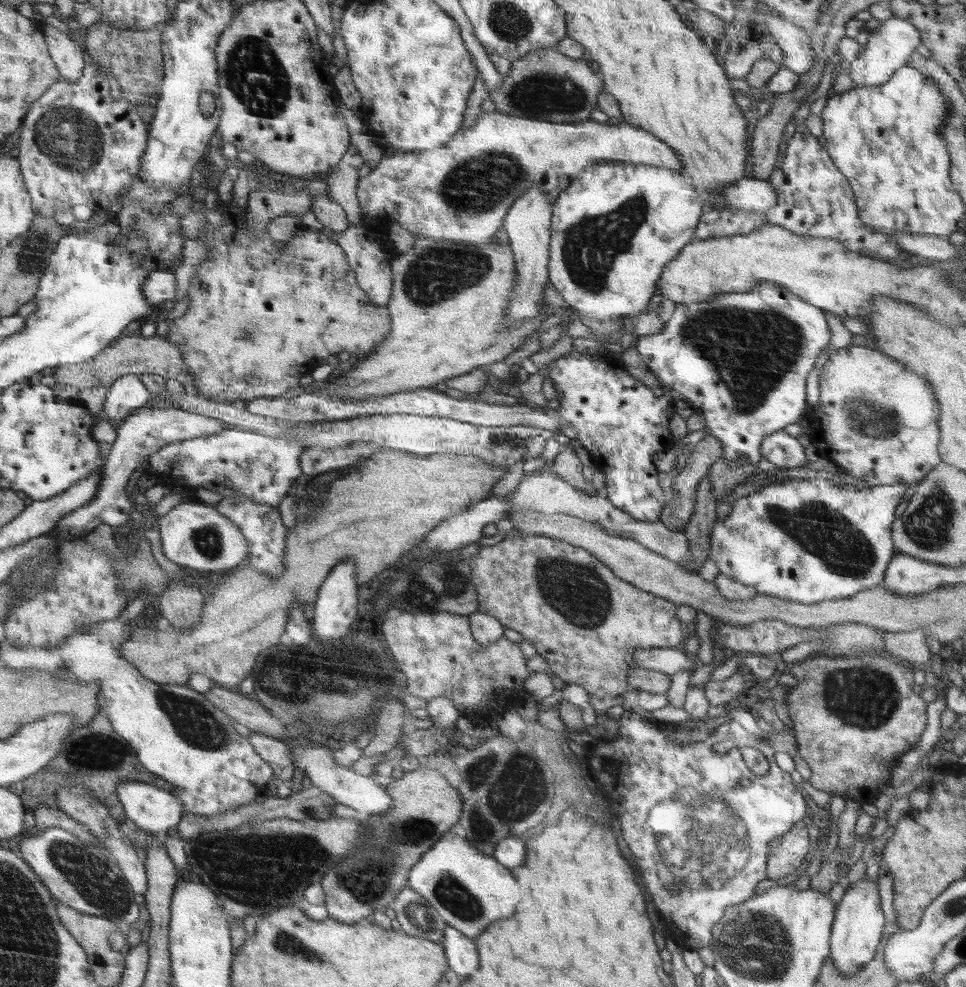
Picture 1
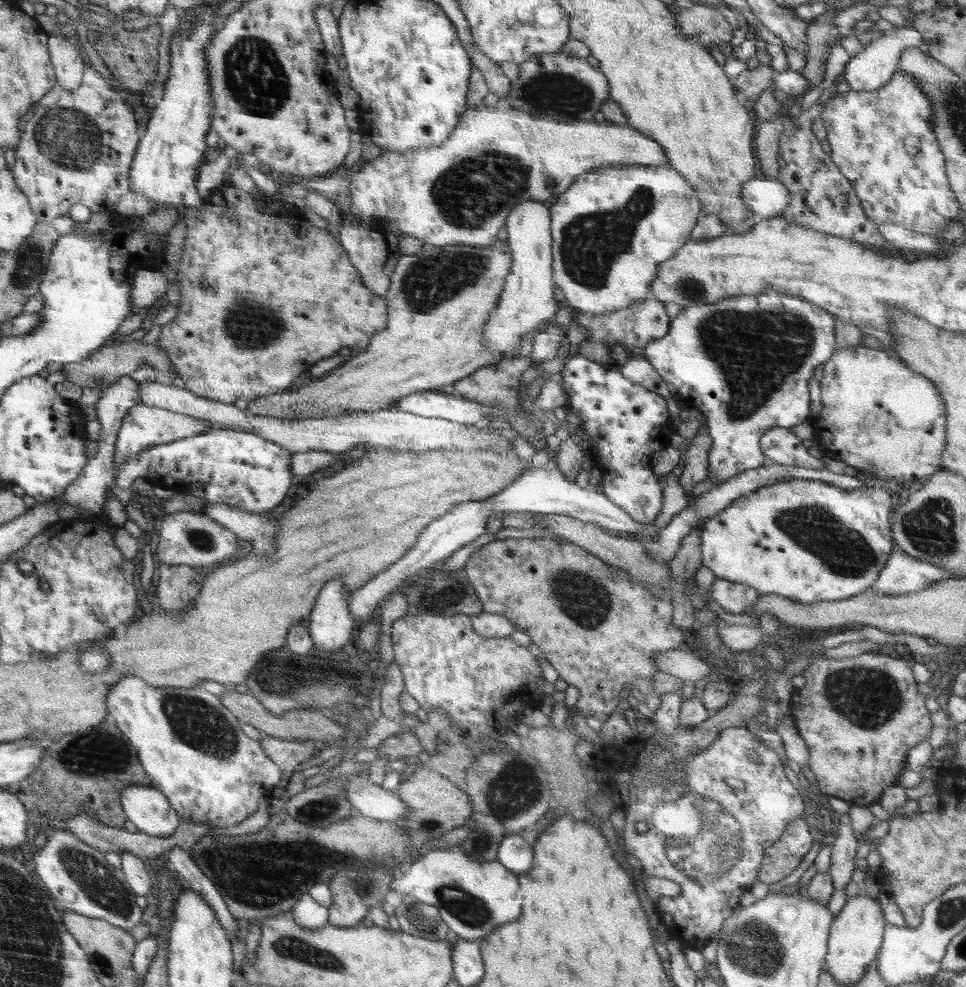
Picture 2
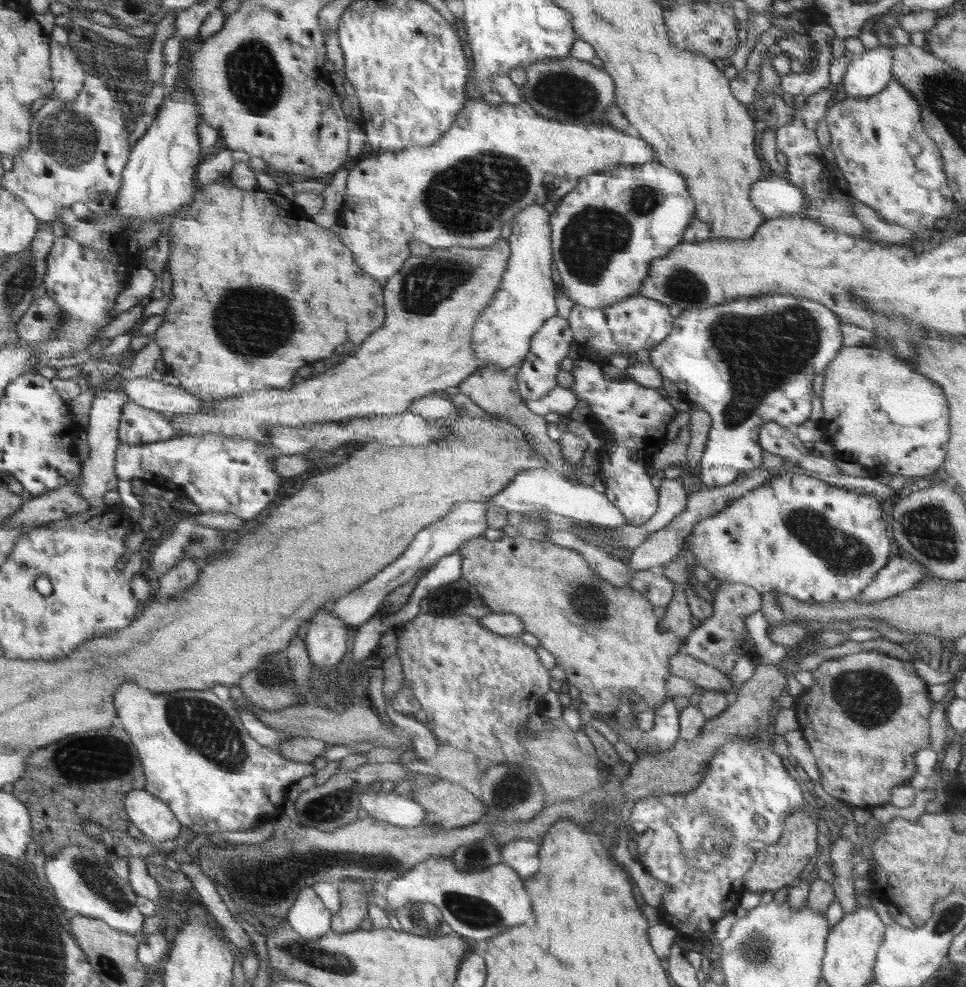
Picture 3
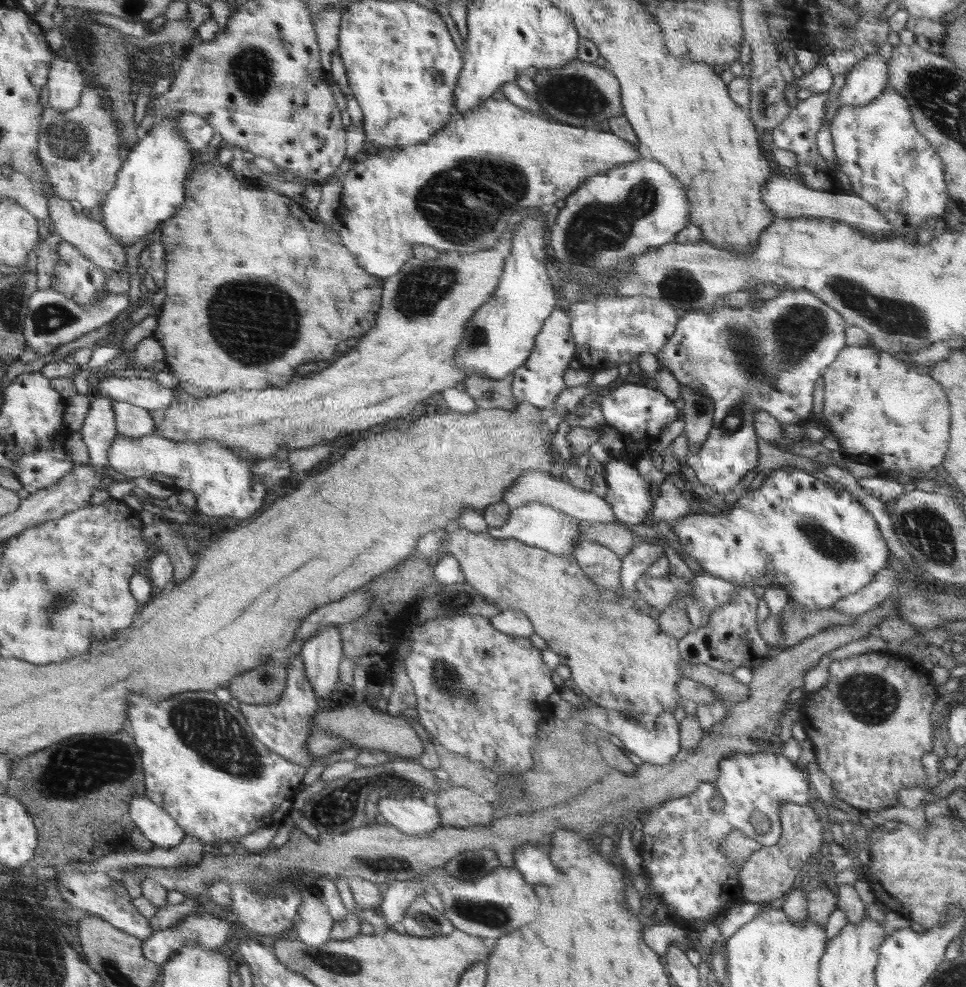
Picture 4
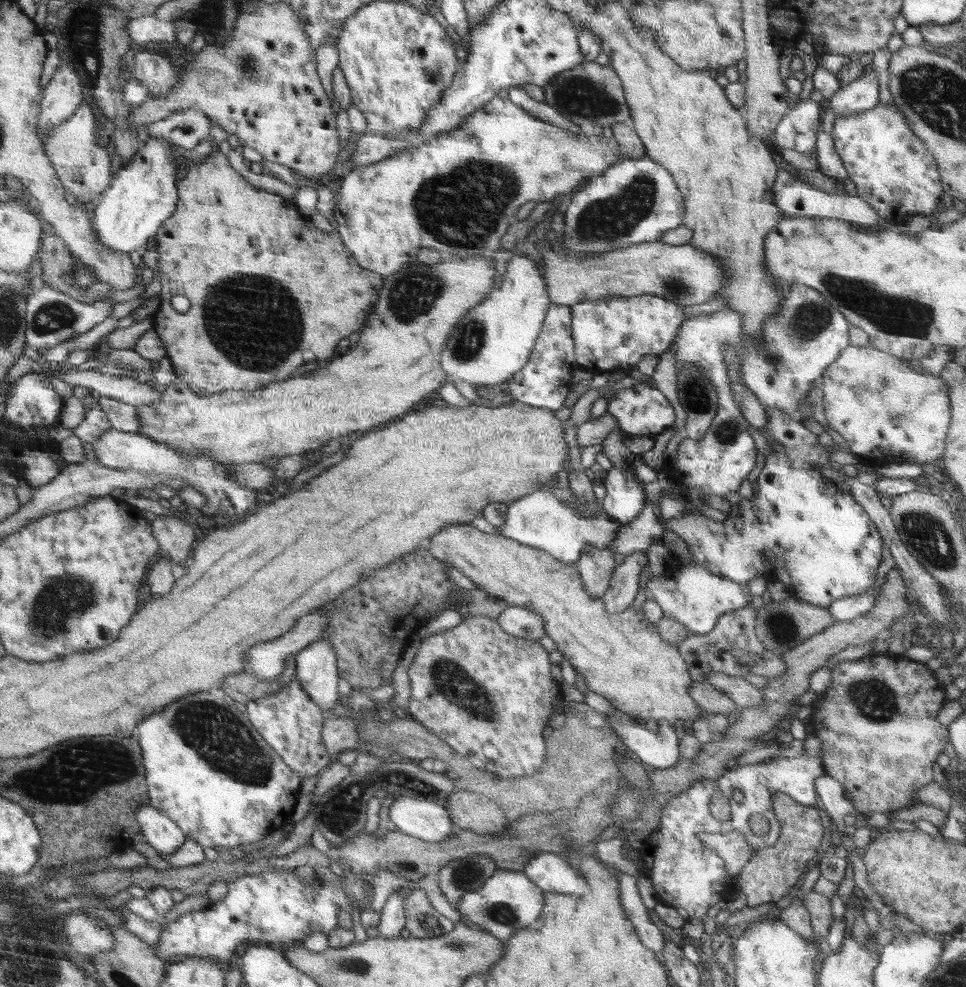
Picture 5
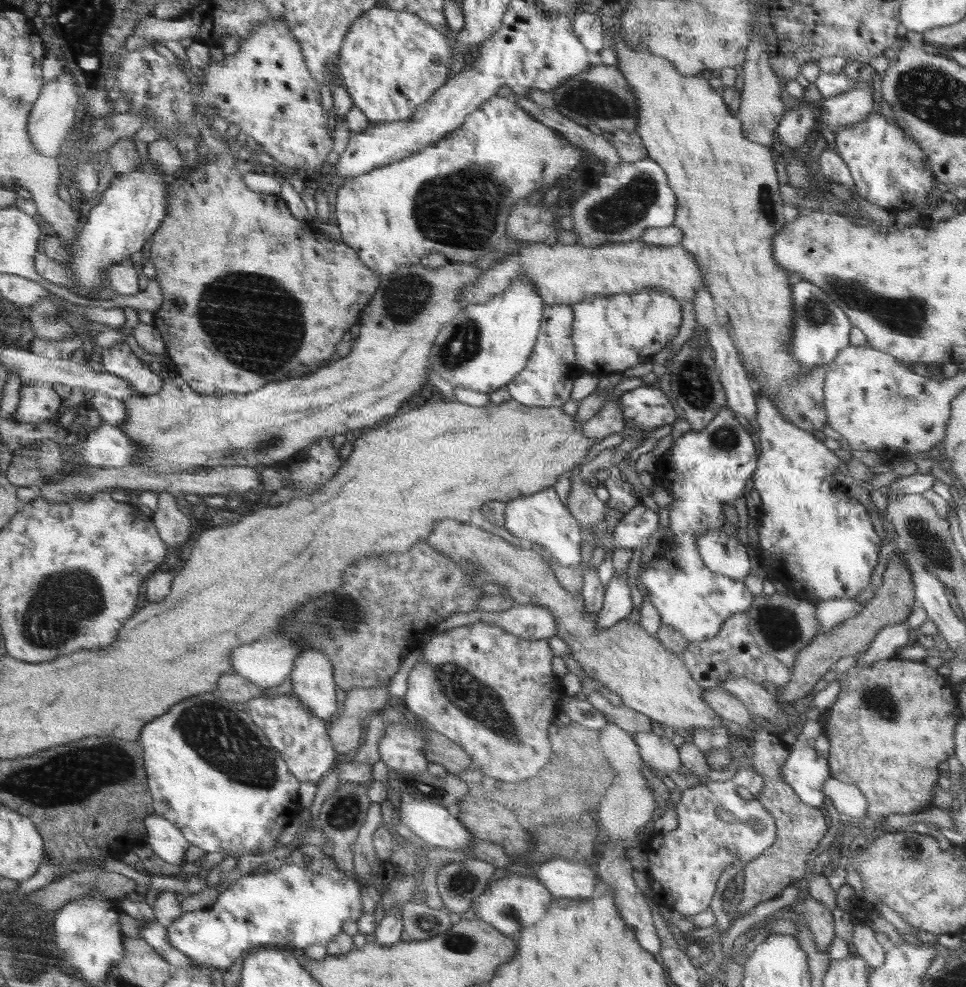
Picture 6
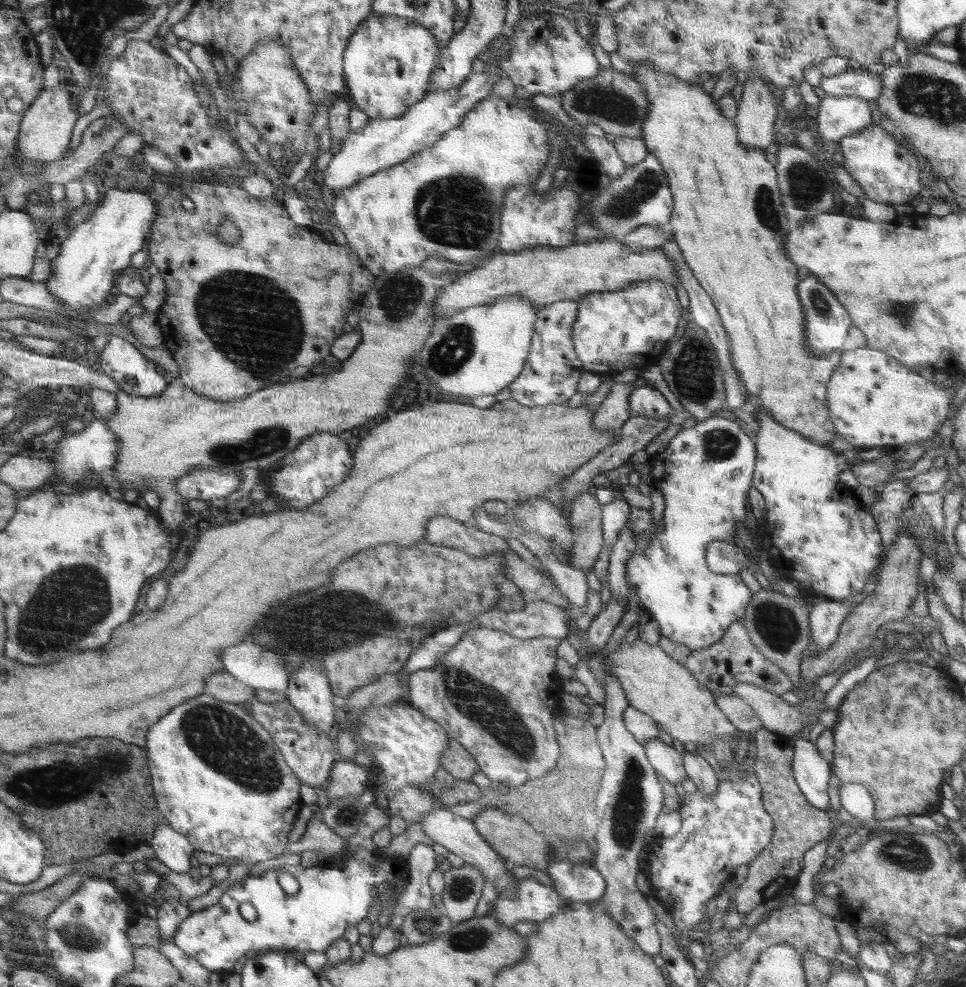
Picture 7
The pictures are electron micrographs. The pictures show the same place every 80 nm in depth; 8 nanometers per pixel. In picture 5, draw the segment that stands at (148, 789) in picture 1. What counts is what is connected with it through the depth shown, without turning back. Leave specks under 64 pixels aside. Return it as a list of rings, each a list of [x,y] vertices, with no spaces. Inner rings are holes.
[[[148,803],[143,804],[135,812],[135,818],[143,827],[145,840],[162,856],[176,852],[187,839],[183,830],[172,818]]]

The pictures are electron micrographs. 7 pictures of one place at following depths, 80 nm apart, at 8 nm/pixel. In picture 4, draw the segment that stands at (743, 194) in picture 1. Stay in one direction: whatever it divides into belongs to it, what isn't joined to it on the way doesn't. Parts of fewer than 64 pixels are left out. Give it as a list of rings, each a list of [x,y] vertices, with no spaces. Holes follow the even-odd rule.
[[[781,175],[772,176],[770,182],[762,190],[762,203],[772,209],[774,217],[777,219],[790,219],[800,217],[812,217],[815,219],[834,219],[848,224],[862,236],[872,238],[886,238],[895,236],[894,226],[891,226],[882,213],[868,202],[862,200],[857,195],[845,194],[841,190],[826,193],[810,189],[794,179]]]

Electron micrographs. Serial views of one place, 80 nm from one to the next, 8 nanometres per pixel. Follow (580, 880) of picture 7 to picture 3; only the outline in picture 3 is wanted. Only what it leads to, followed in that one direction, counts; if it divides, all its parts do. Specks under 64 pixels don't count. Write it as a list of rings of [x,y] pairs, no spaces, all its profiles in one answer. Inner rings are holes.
[[[526,839],[505,842],[500,850],[502,862],[511,866],[520,878],[530,878],[540,868],[539,844]]]

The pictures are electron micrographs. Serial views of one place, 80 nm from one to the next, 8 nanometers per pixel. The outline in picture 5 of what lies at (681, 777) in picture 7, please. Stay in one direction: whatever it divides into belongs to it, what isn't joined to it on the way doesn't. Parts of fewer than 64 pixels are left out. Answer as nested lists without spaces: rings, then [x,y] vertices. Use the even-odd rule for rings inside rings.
[[[621,711],[606,716],[609,732],[615,732],[632,755],[648,768],[670,768],[680,758],[679,739],[674,727],[666,719],[658,719],[658,732],[645,728],[644,724],[629,721]]]

